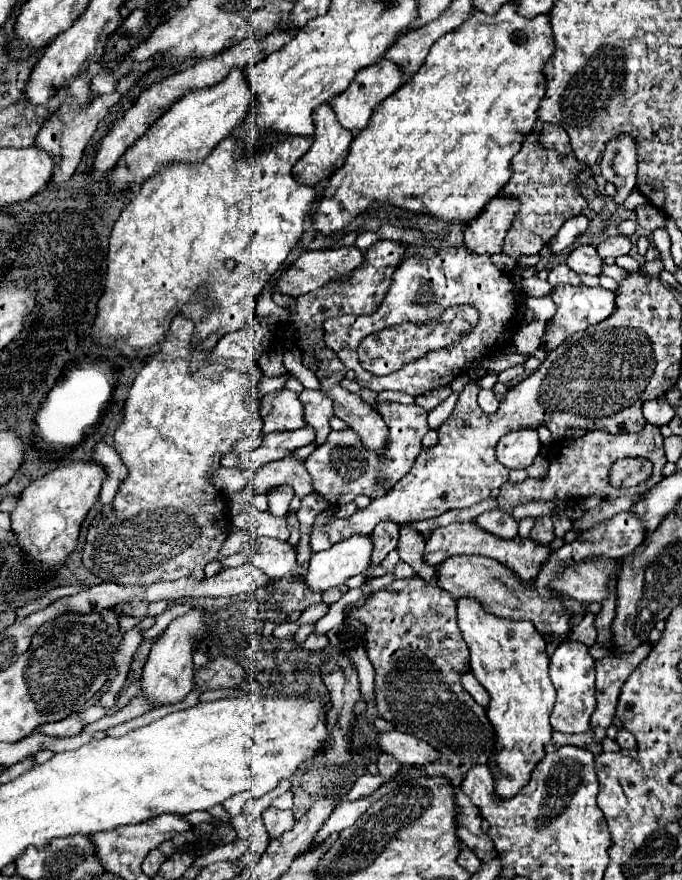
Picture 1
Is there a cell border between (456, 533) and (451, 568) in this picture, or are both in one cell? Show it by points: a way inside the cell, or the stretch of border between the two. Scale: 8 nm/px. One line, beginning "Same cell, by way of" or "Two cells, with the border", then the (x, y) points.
Two cells, with the border (436, 567), (441, 565), (441, 562), (444, 562), (447, 558), (456, 557), (456, 555), (486, 556), (505, 563), (514, 570), (516, 577), (525, 581)

